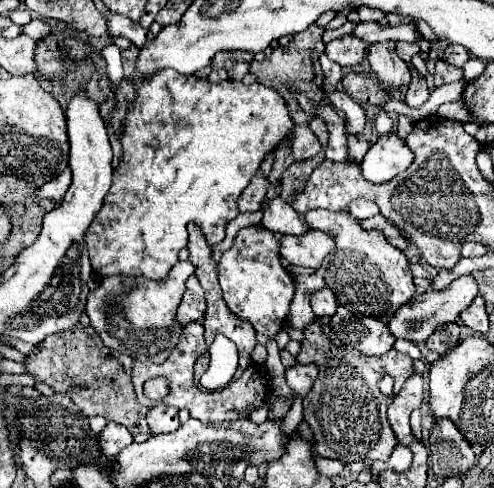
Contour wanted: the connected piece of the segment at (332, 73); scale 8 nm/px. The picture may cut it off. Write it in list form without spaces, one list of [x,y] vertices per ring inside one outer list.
[[[323,54],[321,56],[321,68],[323,68],[323,86],[327,92],[335,92],[335,88],[339,86],[341,78],[343,78],[343,72],[341,72],[341,66],[337,62],[329,62],[329,58]]]

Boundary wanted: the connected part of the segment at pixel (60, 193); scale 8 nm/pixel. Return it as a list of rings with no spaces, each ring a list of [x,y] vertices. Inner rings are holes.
[[[65,168],[57,178],[49,180],[49,182],[43,184],[41,188],[37,188],[35,194],[37,194],[39,198],[49,198],[49,200],[57,200],[57,202],[59,202],[59,200],[65,196],[69,184],[71,184],[71,170]]]

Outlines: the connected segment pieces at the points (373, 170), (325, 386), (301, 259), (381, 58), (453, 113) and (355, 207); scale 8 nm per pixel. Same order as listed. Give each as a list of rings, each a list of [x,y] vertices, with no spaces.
[[[397,134],[381,136],[361,160],[361,174],[369,182],[389,182],[413,162],[413,154]]]
[[[313,322],[305,328],[305,340],[297,362],[315,364],[319,376],[311,392],[303,400],[303,418],[309,422],[315,434],[315,454],[321,458],[337,458],[343,462],[353,460],[387,460],[397,446],[395,434],[387,418],[391,396],[381,394],[379,380],[383,376],[395,376],[395,388],[413,374],[413,358],[391,348],[383,356],[345,356],[341,348],[331,348],[331,342],[323,336],[321,324]]]
[[[309,230],[305,236],[283,236],[281,256],[295,266],[307,266],[317,270],[323,258],[335,248],[333,238],[321,230]]]
[[[377,42],[369,46],[367,60],[373,74],[385,88],[403,88],[411,82],[407,64],[395,54],[395,42]]]
[[[463,102],[443,104],[443,106],[439,108],[439,112],[437,112],[437,114],[439,114],[439,116],[443,116],[443,118],[449,118],[449,120],[457,120],[457,122],[469,122],[469,120],[471,120],[471,116],[469,116],[469,112],[465,110]]]
[[[353,200],[351,206],[349,206],[349,212],[361,220],[361,218],[369,218],[369,216],[375,216],[379,214],[379,208],[375,202],[369,202],[369,200]]]

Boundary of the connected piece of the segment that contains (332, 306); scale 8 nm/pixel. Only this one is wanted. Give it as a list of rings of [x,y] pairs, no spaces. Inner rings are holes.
[[[321,288],[321,290],[313,292],[311,298],[309,298],[309,302],[311,302],[313,314],[317,318],[333,316],[335,310],[337,310],[337,300],[335,300],[335,296],[333,296],[333,292],[329,288]]]

